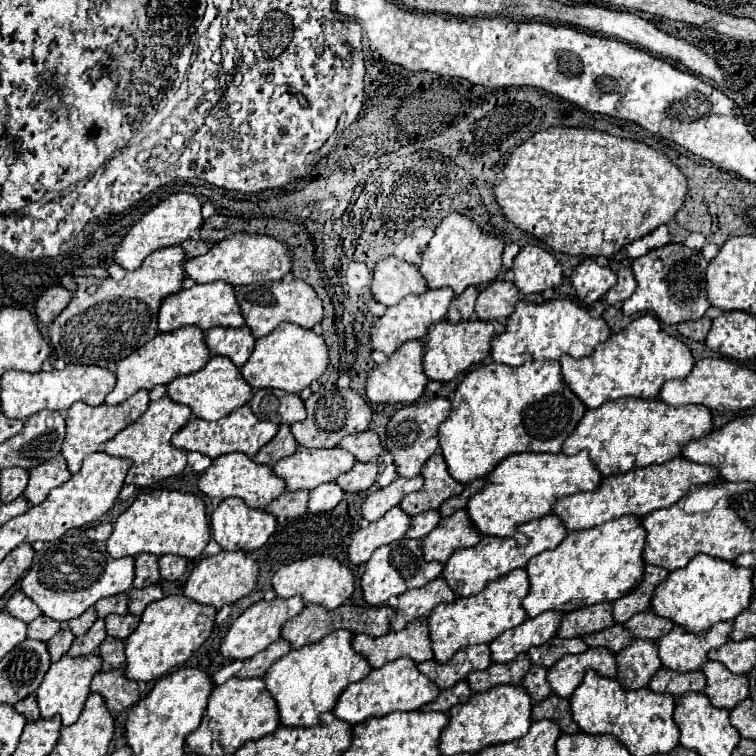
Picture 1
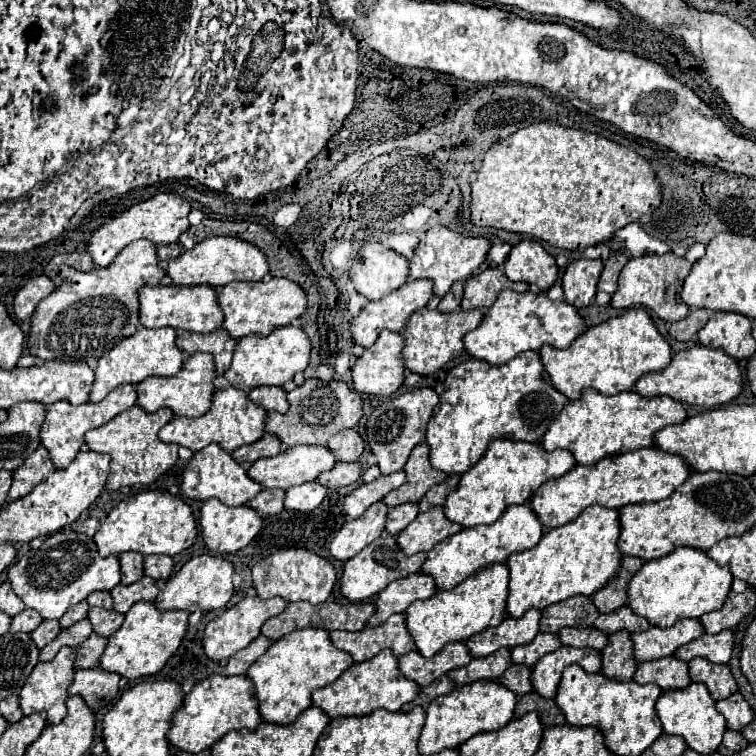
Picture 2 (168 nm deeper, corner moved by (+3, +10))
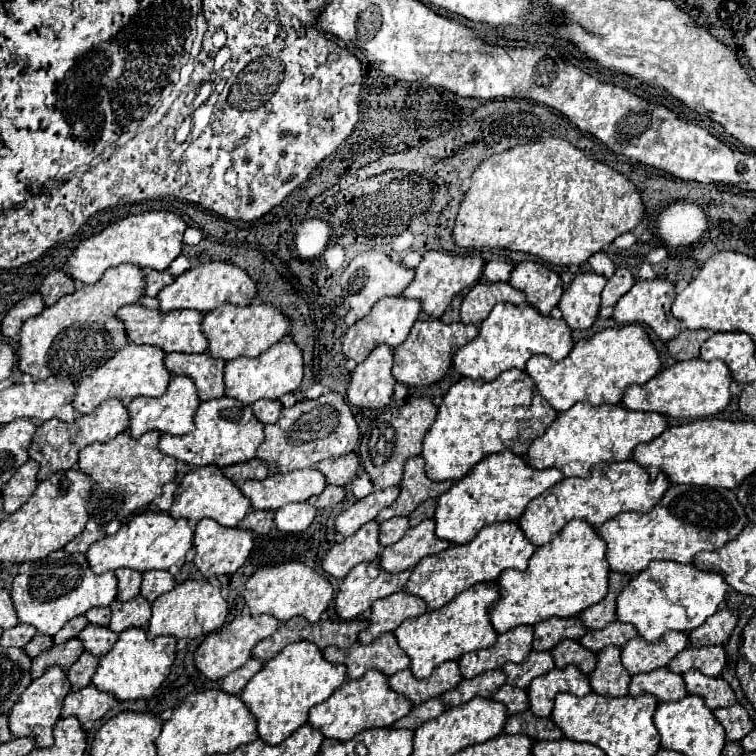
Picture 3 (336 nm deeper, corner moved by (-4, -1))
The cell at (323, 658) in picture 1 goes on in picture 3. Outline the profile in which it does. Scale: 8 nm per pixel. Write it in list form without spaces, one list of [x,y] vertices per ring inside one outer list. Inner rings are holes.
[[[299,641],[285,647],[277,657],[263,665],[263,669],[241,691],[241,701],[257,721],[259,739],[267,745],[279,745],[293,731],[305,725],[309,709],[329,699],[341,683],[345,683],[345,667],[325,661],[313,643]]]

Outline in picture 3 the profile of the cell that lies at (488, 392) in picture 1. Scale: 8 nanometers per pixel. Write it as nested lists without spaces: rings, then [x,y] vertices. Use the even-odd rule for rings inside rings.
[[[509,369],[487,383],[463,377],[449,387],[437,409],[435,423],[423,437],[425,473],[431,481],[459,481],[491,453],[509,449],[513,455],[523,457],[541,431],[553,423],[555,415],[557,411],[539,395],[525,371]]]

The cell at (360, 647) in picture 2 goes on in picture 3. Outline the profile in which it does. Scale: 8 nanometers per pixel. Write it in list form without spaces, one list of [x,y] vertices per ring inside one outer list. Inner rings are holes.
[[[383,633],[369,645],[357,643],[349,649],[325,647],[323,657],[329,663],[345,665],[347,679],[361,679],[369,669],[377,669],[389,677],[409,667],[409,657],[401,651],[393,633]]]

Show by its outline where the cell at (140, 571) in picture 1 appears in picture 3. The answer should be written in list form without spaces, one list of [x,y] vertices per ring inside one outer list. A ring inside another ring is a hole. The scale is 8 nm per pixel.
[[[117,569],[117,601],[129,601],[139,595],[141,589],[141,573],[133,569]]]

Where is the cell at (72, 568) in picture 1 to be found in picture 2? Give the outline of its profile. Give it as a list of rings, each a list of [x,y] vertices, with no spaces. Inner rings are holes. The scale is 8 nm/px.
[[[60,530],[36,548],[28,550],[8,570],[12,590],[26,602],[28,608],[40,612],[42,618],[62,618],[68,608],[86,600],[90,592],[112,590],[120,584],[118,556],[100,556],[94,540],[86,534]]]

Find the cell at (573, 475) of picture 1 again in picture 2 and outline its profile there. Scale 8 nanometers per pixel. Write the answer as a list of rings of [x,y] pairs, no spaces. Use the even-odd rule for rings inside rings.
[[[498,438],[488,446],[488,452],[482,456],[482,460],[462,476],[458,488],[446,498],[446,516],[464,528],[492,524],[504,514],[508,506],[528,504],[530,496],[546,480],[564,476],[572,466],[576,466],[576,460],[566,450],[546,452],[540,444]]]

